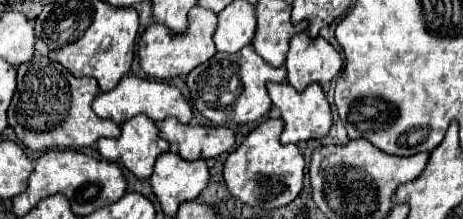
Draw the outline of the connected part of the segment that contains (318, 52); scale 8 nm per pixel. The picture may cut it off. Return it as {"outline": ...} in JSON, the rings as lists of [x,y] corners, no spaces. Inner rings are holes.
{"outline":[[[307,32],[291,38],[291,46],[285,60],[287,82],[303,92],[309,84],[325,86],[329,84],[343,68],[341,54],[321,36],[311,40]]]}

